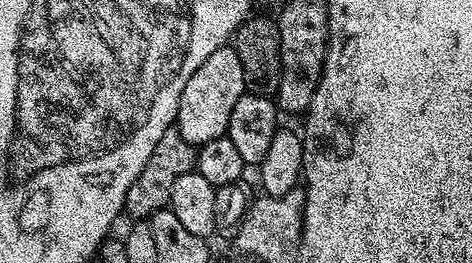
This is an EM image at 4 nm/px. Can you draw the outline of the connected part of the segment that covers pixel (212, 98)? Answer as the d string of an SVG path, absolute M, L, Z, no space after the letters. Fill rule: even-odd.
M228 45L217 49L217 53L209 53L201 69L197 69L193 77L189 77L189 82L185 84L185 93L181 93L177 126L185 141L198 149L204 143L224 138L233 105L237 105L244 93L241 57L237 57L234 46Z

